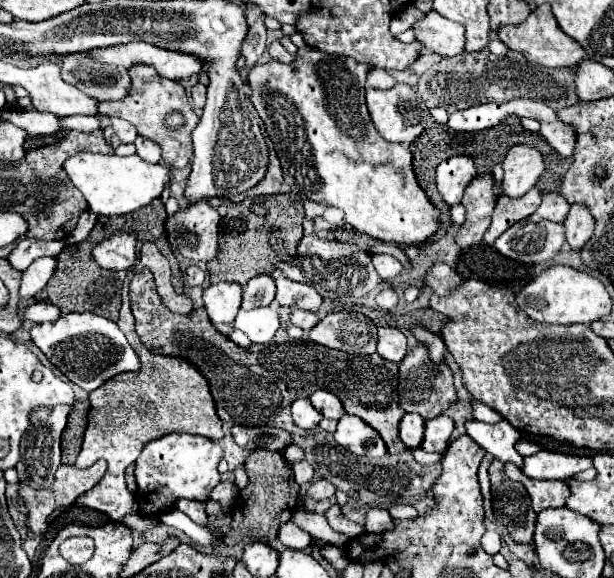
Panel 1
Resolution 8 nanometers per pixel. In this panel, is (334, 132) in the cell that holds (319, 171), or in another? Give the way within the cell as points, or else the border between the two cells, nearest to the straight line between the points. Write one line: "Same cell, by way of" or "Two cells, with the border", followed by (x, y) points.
Same cell, by way of (321, 158), (325, 147)

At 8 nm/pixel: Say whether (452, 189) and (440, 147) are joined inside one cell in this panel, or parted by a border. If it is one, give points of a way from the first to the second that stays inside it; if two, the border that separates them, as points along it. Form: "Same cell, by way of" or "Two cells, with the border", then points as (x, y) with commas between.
Two cells, with the border (451, 206), (443, 202), (442, 196), (436, 187), (436, 167), (442, 161), (460, 154), (467, 155), (473, 159), (478, 173)

